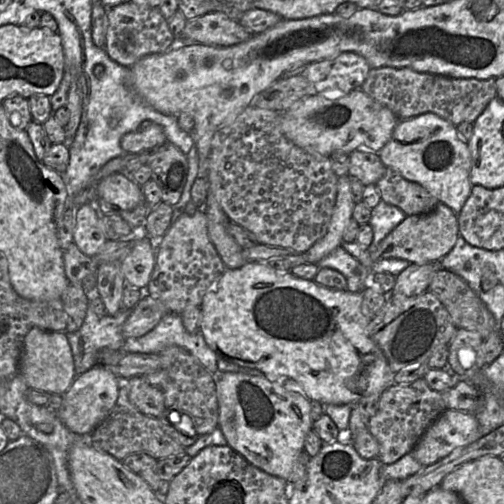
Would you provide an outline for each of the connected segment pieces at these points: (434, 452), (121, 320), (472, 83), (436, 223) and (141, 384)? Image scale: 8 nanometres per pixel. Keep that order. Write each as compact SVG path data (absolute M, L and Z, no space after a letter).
M447 409L428 427L411 453L427 467L480 438L474 413Z
M98 288L89 290L87 296L89 306L82 326L76 332L67 333L77 376L98 365L101 349L121 349L126 341L123 325L133 311L122 310L114 315L98 317L93 307L93 300L100 297Z
M371 68L361 86L376 102L388 108L399 120L431 112L454 126L462 122L474 123L489 102L497 97L494 78L450 78L416 72L410 68Z
M439 203L431 212L427 214L408 215L397 225L374 249L371 249L370 255L373 261L386 258L404 259L412 264L423 265L427 263L438 262L454 247L459 237L459 228L457 215L451 208L445 204Z
M144 376L129 379L130 401L143 414L159 418L166 411L164 392L147 382Z

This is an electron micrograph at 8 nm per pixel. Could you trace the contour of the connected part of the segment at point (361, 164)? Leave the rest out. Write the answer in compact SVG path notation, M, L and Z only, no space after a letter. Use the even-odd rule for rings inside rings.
M355 150L348 154L350 178L358 179L364 186L376 184L386 172L377 152Z

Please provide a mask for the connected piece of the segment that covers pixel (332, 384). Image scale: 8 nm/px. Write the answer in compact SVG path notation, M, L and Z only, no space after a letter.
M247 262L240 268L226 269L224 273L212 284L203 297L200 305L201 321L200 333L202 333L207 345L216 353L218 359L225 359L239 366L254 368L271 381L279 382L290 391L304 394L310 400L314 399L324 404L355 404L364 397L372 394L381 394L385 389L394 385L395 372L390 368L386 357L376 343L370 338L367 326L371 320L363 315L361 304L362 291L349 292L347 290L335 290L317 284L313 280L306 280L289 272L276 272L264 262Z

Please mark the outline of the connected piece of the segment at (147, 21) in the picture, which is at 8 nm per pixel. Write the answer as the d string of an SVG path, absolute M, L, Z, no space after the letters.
M125 2L108 8L108 27L106 32L105 51L116 63L130 68L139 59L163 53L177 44L176 37L169 28L168 20L159 8Z

